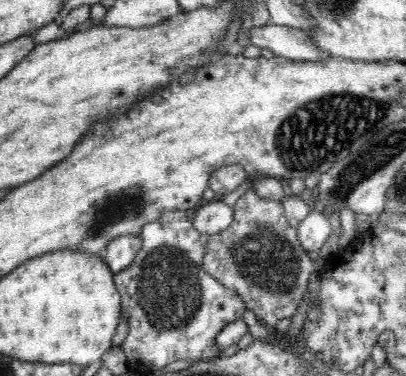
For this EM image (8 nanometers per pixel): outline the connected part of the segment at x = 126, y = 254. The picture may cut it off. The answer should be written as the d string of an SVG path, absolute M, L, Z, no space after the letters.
M118 236L106 246L106 250L102 253L103 259L114 275L119 274L135 260L141 247L140 236Z

